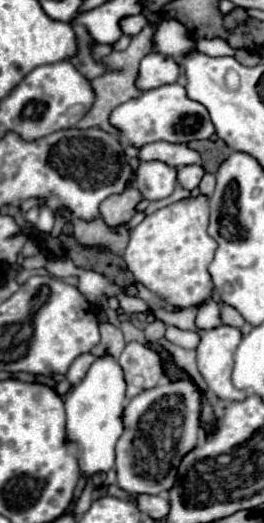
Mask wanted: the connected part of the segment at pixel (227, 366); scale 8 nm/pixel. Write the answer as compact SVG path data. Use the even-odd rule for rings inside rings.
M219 326L213 330L201 330L201 342L197 346L197 364L209 388L223 400L245 400L247 394L237 390L231 382L233 356L243 338L241 330L231 326Z

